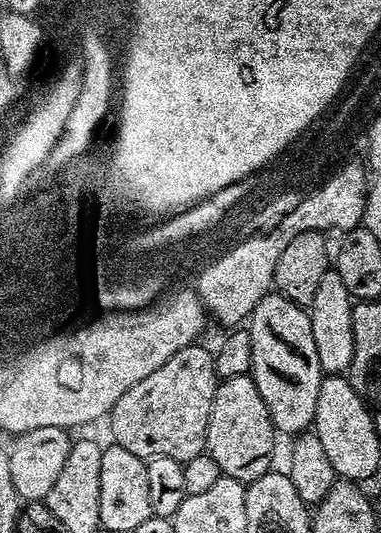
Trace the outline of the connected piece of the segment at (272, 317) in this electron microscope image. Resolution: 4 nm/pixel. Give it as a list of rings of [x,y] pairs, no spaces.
[[[270,292],[254,307],[251,317],[246,322],[246,328],[252,344],[252,382],[258,387],[258,395],[266,403],[266,411],[270,411],[270,419],[274,427],[287,435],[299,435],[309,428],[316,420],[318,407],[318,391],[320,384],[316,381],[316,372],[320,369],[318,350],[314,348],[314,331],[312,318],[305,306],[298,305],[281,293]]]

